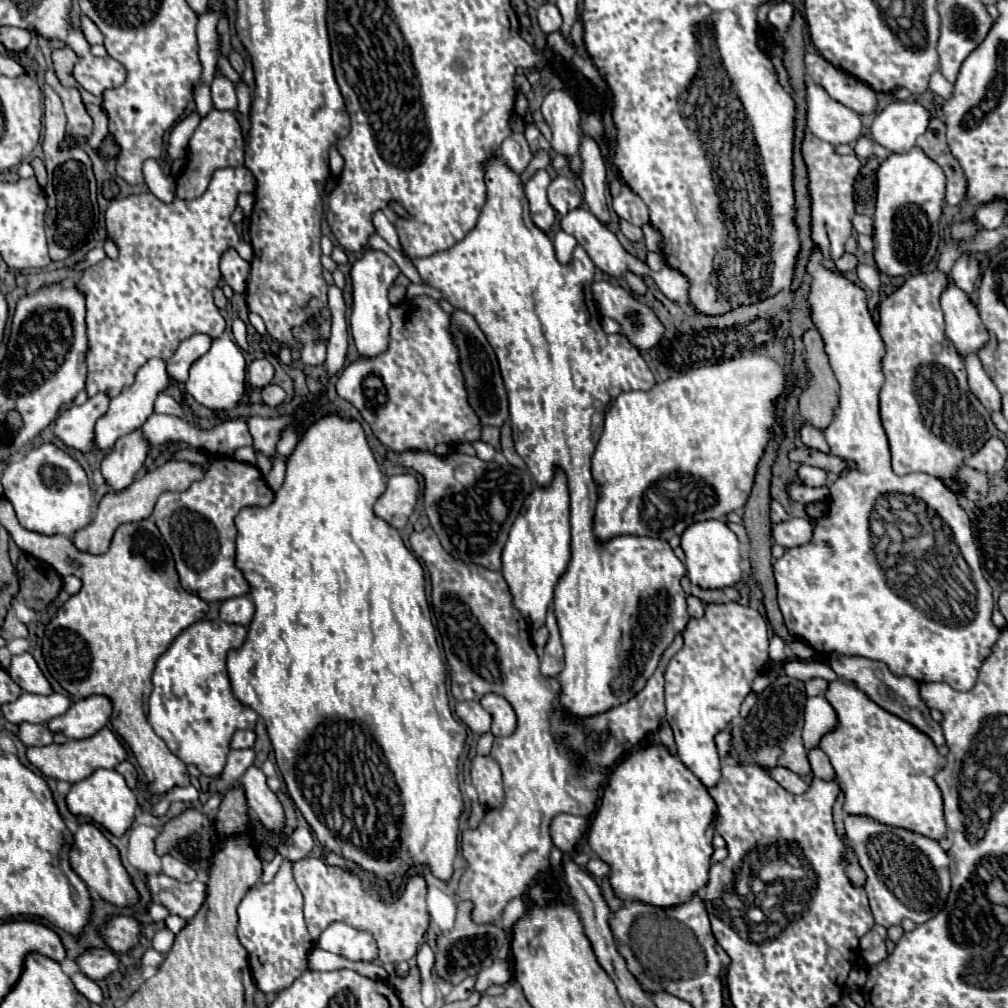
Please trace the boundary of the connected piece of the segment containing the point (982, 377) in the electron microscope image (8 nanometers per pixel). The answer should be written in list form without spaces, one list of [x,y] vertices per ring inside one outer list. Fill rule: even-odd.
[[[968,355],[964,357],[966,363],[966,371],[968,371],[968,385],[972,389],[972,393],[978,397],[978,401],[988,409],[988,411],[1000,411],[1002,403],[1000,403],[1000,391],[996,389],[994,381],[986,375],[986,371],[982,369],[982,363],[978,359],[978,355]]]

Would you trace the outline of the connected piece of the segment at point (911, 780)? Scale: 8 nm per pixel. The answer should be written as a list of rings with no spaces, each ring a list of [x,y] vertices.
[[[832,681],[826,699],[836,709],[838,729],[824,735],[820,749],[832,761],[840,789],[846,795],[844,811],[848,815],[864,815],[872,821],[902,827],[924,837],[940,841],[946,837],[946,821],[942,811],[942,795],[934,783],[934,775],[946,765],[932,741],[916,727],[884,713],[858,687]]]

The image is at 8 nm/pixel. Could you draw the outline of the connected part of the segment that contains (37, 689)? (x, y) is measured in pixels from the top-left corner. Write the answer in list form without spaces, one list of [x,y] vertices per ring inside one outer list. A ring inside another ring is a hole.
[[[30,653],[14,655],[12,663],[8,667],[8,675],[26,693],[36,693],[36,695],[50,695],[52,693],[50,683],[42,675],[40,667],[36,665],[36,661],[34,661],[34,657]]]

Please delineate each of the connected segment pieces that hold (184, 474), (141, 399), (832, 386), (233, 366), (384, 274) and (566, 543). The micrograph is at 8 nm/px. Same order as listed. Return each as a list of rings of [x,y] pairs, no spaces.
[[[168,461],[166,465],[156,467],[154,471],[136,479],[128,489],[124,489],[120,493],[106,493],[104,499],[98,505],[94,521],[88,527],[84,527],[76,533],[76,537],[74,537],[76,547],[82,549],[82,551],[88,551],[88,553],[94,553],[94,555],[106,553],[118,525],[142,521],[142,519],[150,517],[152,509],[156,505],[156,499],[162,493],[166,493],[166,491],[186,491],[190,487],[190,483],[204,479],[204,473],[206,473],[206,469],[202,465],[192,465],[190,461]]]
[[[150,359],[150,361],[136,373],[136,381],[134,381],[128,389],[124,387],[122,393],[110,401],[108,411],[96,421],[96,427],[94,427],[94,443],[92,443],[92,445],[94,445],[94,453],[96,453],[96,451],[102,451],[102,453],[110,451],[112,445],[114,445],[120,437],[124,437],[124,435],[136,431],[138,427],[142,427],[142,423],[152,415],[154,399],[158,397],[160,391],[164,391],[164,389],[168,387],[168,383],[170,383],[170,377],[168,377],[168,373],[166,373],[166,363],[164,363],[162,359]]]
[[[816,329],[804,333],[806,363],[810,371],[810,383],[800,395],[800,415],[812,427],[824,431],[838,407],[838,381],[832,373],[828,355],[824,353],[824,341]]]
[[[218,337],[212,341],[210,349],[192,363],[190,377],[186,381],[186,391],[192,395],[200,405],[208,409],[234,409],[244,395],[246,383],[246,361],[240,347],[226,337]]]
[[[368,249],[362,259],[352,265],[352,283],[354,283],[354,307],[350,315],[350,329],[358,349],[358,355],[364,359],[378,357],[388,349],[388,331],[390,331],[390,317],[388,317],[388,287],[400,275],[398,265],[382,251]]]
[[[556,473],[550,487],[536,487],[524,501],[520,515],[516,517],[508,541],[502,549],[502,575],[512,593],[512,603],[520,615],[530,623],[532,631],[540,629],[546,621],[546,613],[554,599],[554,589],[564,575],[570,561],[570,499],[566,477]]]

